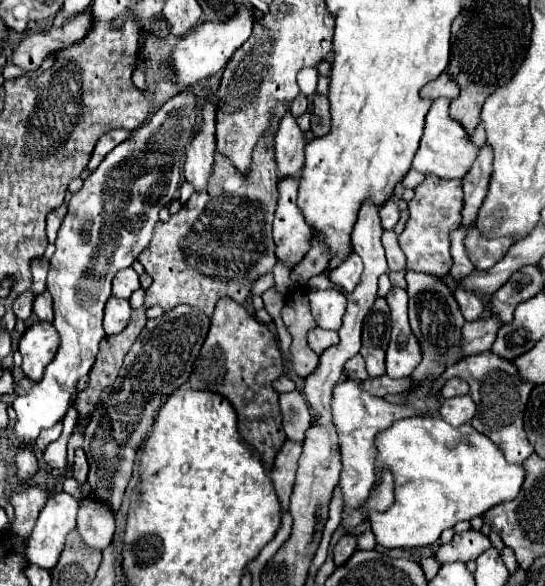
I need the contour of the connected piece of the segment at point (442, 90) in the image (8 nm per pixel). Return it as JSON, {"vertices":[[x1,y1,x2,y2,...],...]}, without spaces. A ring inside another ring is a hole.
{"vertices":[[442,73,436,81,432,81,432,83,428,83,424,89,422,89,422,93,420,93,420,97,424,97,424,99,438,99,438,97,446,97,446,99,456,99,456,93,458,93,458,89,456,89,456,83,452,83,450,81,450,77,446,77,446,73]]}

